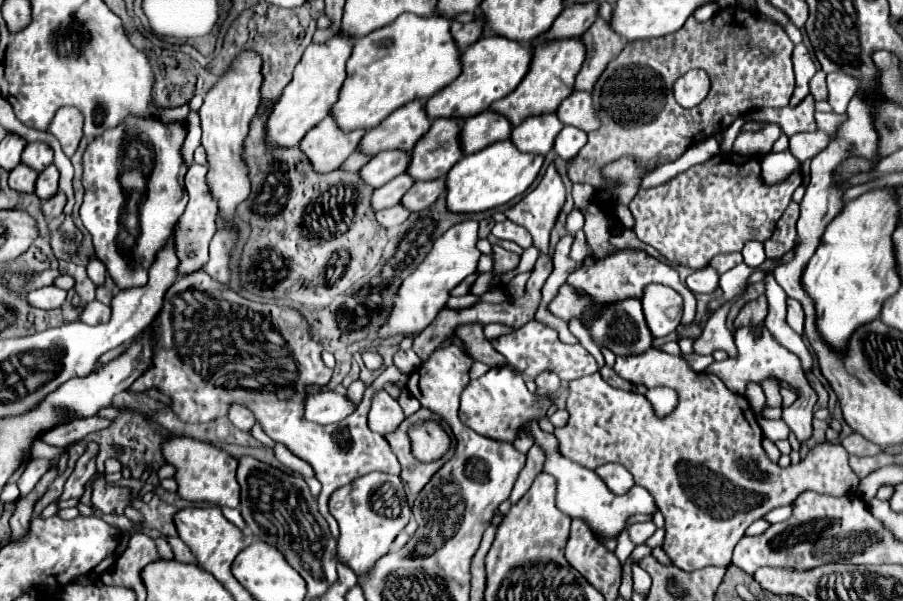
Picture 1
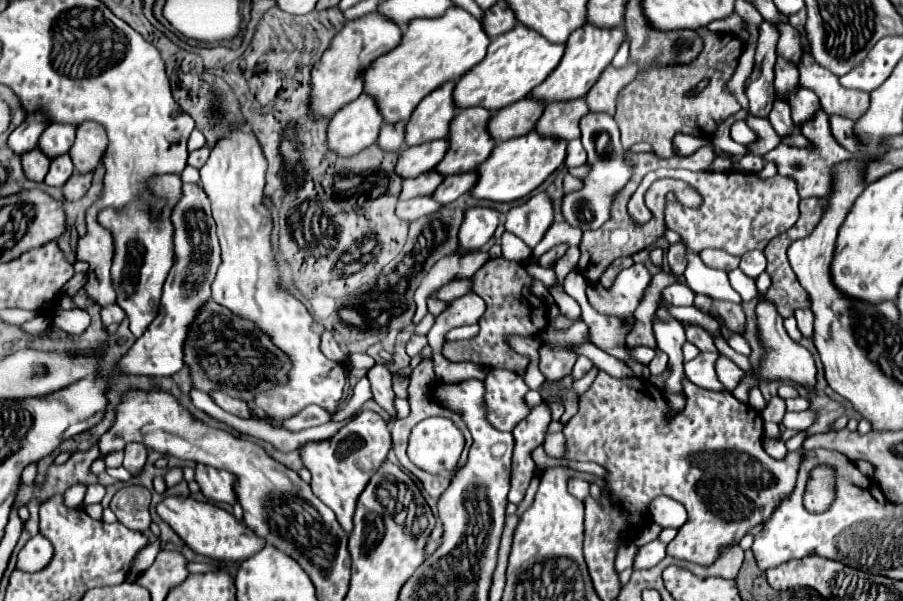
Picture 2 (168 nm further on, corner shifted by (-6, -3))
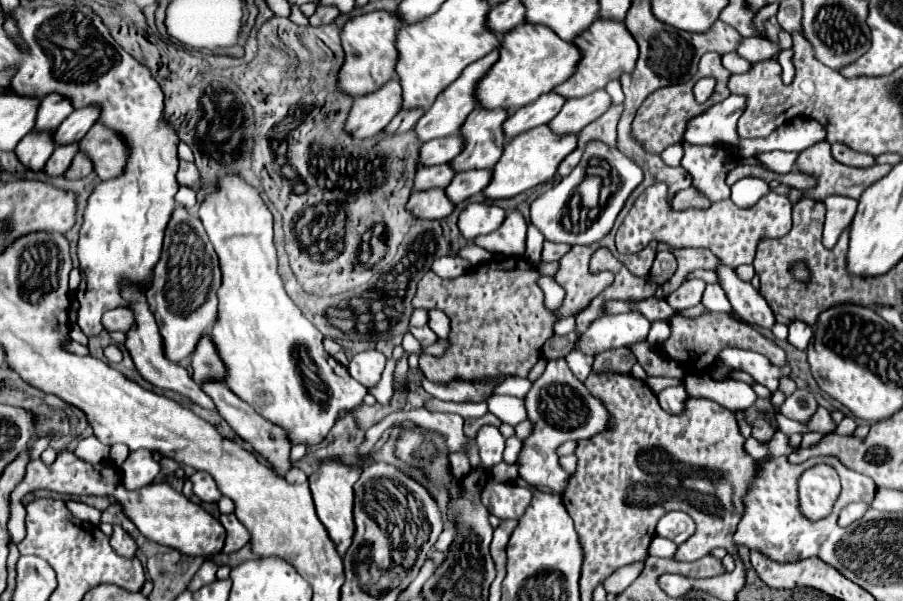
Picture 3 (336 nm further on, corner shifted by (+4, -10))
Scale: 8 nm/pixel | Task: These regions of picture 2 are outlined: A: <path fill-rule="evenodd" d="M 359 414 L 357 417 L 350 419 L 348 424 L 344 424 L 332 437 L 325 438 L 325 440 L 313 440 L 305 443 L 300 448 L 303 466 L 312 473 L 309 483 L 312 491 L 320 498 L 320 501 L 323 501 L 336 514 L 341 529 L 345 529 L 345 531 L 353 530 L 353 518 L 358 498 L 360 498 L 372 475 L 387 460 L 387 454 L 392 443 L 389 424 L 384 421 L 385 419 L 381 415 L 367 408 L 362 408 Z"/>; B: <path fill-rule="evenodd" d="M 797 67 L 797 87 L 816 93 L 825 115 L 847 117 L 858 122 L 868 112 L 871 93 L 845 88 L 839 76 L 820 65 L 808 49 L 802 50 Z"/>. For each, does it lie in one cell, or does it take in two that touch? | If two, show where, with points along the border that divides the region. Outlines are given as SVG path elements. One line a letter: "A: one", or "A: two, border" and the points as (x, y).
A: one
B: one

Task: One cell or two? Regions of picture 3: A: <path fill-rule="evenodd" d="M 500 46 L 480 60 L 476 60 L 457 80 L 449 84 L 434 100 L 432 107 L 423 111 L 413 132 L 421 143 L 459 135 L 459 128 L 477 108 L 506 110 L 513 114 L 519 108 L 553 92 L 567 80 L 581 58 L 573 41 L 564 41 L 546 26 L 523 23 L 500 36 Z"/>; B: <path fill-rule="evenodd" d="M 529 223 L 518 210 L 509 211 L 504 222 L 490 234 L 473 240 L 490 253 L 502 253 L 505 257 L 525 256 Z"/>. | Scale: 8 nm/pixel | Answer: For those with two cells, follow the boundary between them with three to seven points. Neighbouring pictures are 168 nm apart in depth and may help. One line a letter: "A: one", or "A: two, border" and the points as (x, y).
A: two, border (498, 48), (496, 61), (473, 87), (474, 102), (477, 107)
B: one

